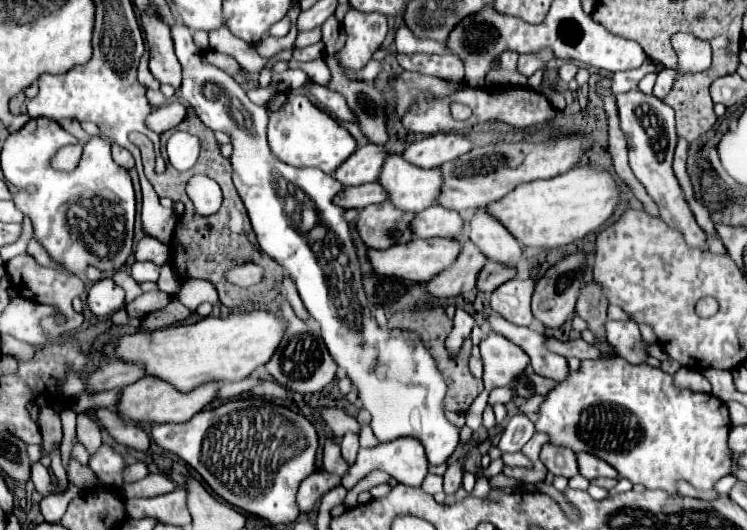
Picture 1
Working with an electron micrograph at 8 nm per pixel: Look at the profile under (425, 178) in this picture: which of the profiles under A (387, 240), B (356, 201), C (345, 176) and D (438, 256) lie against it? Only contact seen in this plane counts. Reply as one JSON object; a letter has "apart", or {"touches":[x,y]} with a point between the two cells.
{"A":{"touches":[398,208]},"B":{"touches":[383,188]},"C":{"touches":[381,167]},"D":"apart"}

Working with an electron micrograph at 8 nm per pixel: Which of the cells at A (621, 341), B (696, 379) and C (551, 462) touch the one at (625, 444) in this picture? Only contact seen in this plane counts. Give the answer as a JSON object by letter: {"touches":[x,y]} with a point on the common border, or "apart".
{"A":{"touches":[629,361]},"B":{"touches":[688,388]},"C":{"touches":[562,446]}}

